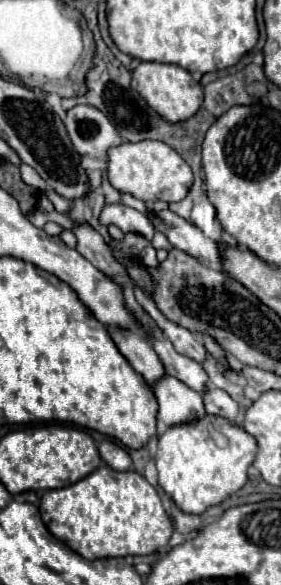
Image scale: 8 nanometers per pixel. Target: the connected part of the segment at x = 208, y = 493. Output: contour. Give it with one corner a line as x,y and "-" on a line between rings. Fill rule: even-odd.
205,414
195,422
183,422
167,428
159,436
155,464
159,472
159,488
175,500
187,514
201,514
209,506
221,504
247,482
247,468
255,460
257,442
241,426
227,418

